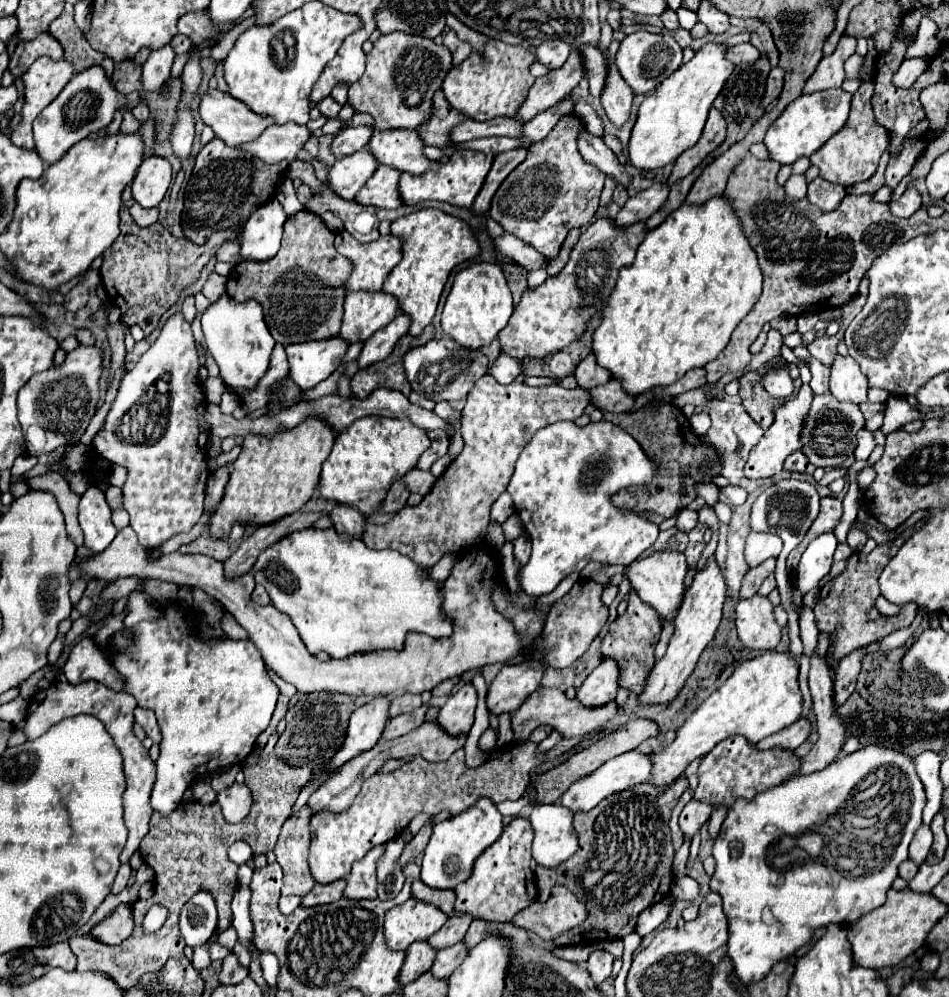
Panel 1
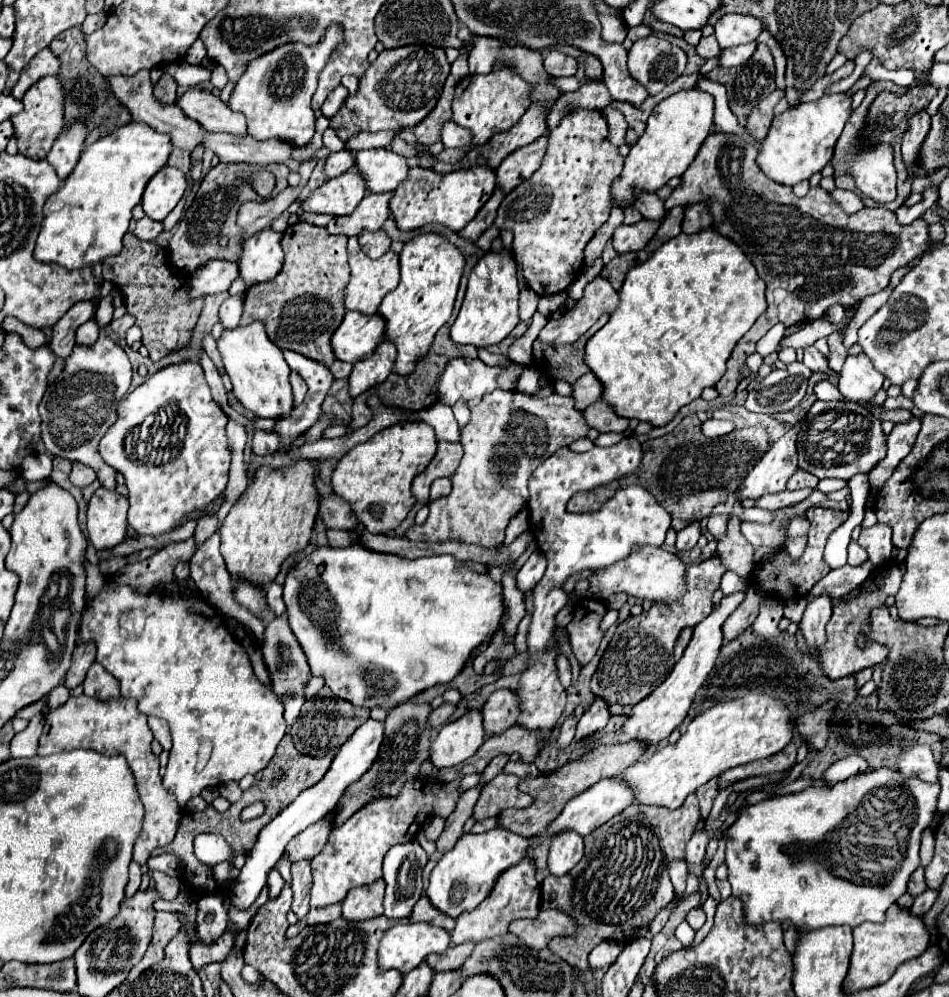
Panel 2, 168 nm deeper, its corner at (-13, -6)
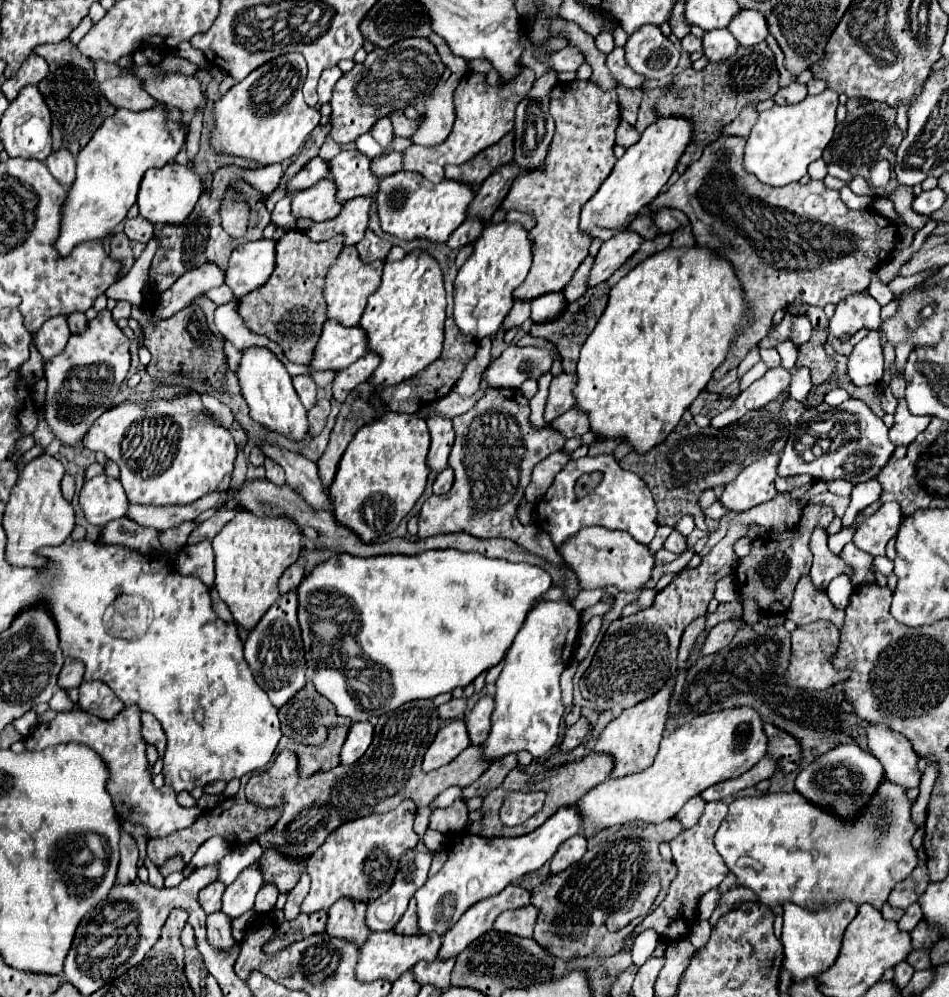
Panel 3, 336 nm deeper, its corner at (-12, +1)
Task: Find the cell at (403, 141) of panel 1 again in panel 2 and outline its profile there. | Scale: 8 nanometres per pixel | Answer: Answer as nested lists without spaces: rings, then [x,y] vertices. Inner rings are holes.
[[[389,149],[357,151],[355,167],[365,179],[365,189],[369,193],[387,193],[397,189],[397,185],[409,171],[405,157]]]

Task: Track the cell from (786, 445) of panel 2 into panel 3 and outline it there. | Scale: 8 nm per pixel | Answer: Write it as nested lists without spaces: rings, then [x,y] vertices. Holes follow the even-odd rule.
[[[768,454],[768,456],[760,458],[758,462],[746,466],[736,476],[736,480],[732,480],[724,488],[720,502],[732,512],[742,512],[756,504],[772,500],[778,494],[776,486],[774,486],[774,480],[778,476],[778,472],[776,472],[778,460],[780,460],[780,454],[776,454],[776,456]]]

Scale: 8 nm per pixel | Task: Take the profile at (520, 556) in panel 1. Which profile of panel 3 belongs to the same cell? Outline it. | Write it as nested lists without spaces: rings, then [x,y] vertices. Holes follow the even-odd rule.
[[[428,550],[420,552],[414,556],[370,556],[370,558],[360,558],[352,554],[336,554],[320,564],[314,566],[314,570],[304,576],[304,582],[296,588],[298,594],[298,622],[302,630],[302,640],[304,640],[304,650],[306,650],[306,678],[312,680],[316,690],[332,700],[336,706],[336,712],[340,716],[348,716],[354,722],[364,722],[370,720],[372,716],[382,716],[384,712],[396,710],[404,702],[418,700],[418,698],[434,698],[436,694],[450,692],[456,686],[468,686],[480,672],[496,666],[510,644],[514,642],[516,632],[522,628],[526,614],[532,608],[532,602],[540,598],[552,584],[552,578],[544,568],[536,568],[534,564],[512,564],[506,560],[494,560],[486,558],[476,552],[460,552],[460,550]]]

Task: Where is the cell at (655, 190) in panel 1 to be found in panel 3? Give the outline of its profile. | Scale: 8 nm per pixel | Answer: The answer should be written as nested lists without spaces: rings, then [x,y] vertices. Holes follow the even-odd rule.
[[[634,230],[616,232],[610,240],[606,240],[602,244],[588,284],[596,286],[596,284],[608,280],[640,248],[642,242],[644,242],[644,238]]]

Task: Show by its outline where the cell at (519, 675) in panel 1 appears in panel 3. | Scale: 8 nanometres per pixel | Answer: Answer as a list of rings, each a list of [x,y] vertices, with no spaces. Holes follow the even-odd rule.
[[[486,694],[476,702],[474,710],[466,716],[466,726],[468,726],[472,744],[484,744],[484,740],[488,738],[488,732],[492,726],[492,722],[490,722],[492,712],[494,712],[494,698]]]

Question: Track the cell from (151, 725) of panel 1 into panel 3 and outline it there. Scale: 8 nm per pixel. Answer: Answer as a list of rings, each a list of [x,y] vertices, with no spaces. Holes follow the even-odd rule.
[[[144,712],[144,714],[142,714],[142,738],[144,738],[148,744],[154,744],[160,754],[164,754],[166,734],[164,734],[164,730],[160,728],[160,722],[156,720],[156,716],[152,716],[150,712]]]

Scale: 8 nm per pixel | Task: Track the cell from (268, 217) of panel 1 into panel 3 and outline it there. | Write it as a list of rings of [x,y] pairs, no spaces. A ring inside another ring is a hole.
[[[254,240],[240,244],[226,268],[226,284],[236,298],[260,288],[276,268],[276,242],[274,240]]]

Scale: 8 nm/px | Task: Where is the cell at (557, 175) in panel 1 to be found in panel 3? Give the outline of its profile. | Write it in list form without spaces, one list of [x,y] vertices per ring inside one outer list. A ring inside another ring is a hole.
[[[590,80],[562,82],[550,94],[550,114],[556,122],[556,132],[544,168],[520,174],[502,202],[506,212],[518,210],[536,220],[536,226],[530,230],[532,268],[526,280],[514,290],[514,298],[518,300],[534,300],[548,292],[560,292],[570,282],[576,268],[588,256],[592,242],[592,236],[580,230],[582,206],[596,194],[616,164],[614,132],[620,122],[616,90],[602,92]]]

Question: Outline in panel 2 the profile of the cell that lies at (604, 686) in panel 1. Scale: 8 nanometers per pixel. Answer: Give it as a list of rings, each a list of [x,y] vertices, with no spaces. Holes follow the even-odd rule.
[[[595,699],[593,705],[583,713],[583,717],[579,719],[579,725],[577,725],[577,733],[575,733],[575,739],[581,741],[589,735],[593,735],[595,731],[601,731],[607,721],[609,721],[609,711],[607,711],[607,703],[603,699]]]

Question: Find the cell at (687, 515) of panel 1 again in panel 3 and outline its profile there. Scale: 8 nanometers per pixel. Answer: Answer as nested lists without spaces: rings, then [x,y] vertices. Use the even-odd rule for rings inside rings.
[[[672,530],[672,534],[670,534],[668,540],[664,542],[664,548],[670,550],[670,552],[674,552],[674,554],[680,554],[680,552],[686,550],[686,540],[688,540],[686,536],[680,536],[680,532]]]

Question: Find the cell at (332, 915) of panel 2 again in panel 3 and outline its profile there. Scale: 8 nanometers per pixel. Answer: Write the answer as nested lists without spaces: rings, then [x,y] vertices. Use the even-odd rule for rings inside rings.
[[[302,912],[302,914],[298,914],[296,920],[284,920],[282,924],[278,924],[278,934],[302,940],[310,934],[322,932],[326,928],[326,922],[328,922],[326,912],[312,912],[312,916],[304,916],[304,912]]]

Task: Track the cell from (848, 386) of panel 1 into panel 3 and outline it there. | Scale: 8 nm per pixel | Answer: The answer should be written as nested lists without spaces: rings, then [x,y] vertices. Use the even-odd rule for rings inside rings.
[[[876,330],[868,332],[866,338],[862,338],[852,354],[848,356],[848,376],[854,386],[868,386],[868,384],[878,384],[884,374],[884,358],[882,358],[882,344],[880,344],[880,334]]]

